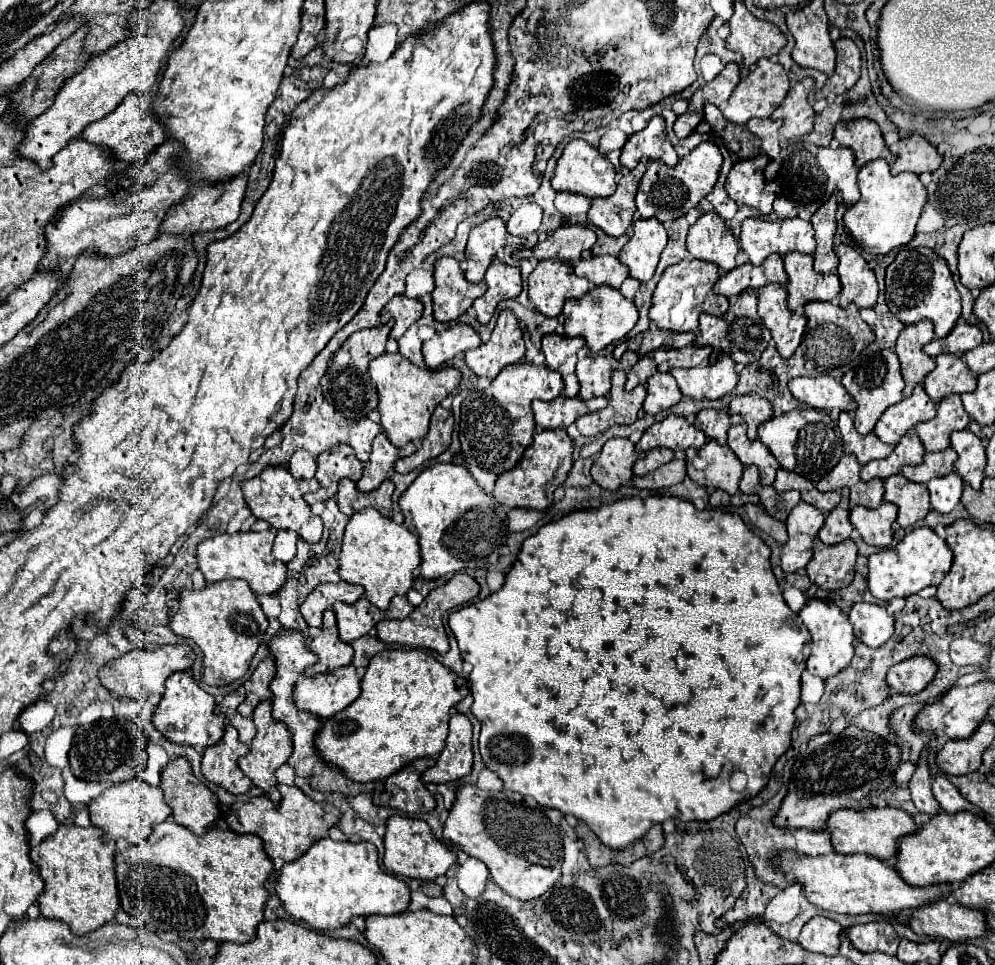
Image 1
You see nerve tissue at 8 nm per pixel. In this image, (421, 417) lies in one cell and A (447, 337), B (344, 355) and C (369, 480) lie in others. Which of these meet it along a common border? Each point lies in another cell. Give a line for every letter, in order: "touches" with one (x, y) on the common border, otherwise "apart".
A: touches (437, 367)
B: touches (371, 379)
C: touches (389, 440)

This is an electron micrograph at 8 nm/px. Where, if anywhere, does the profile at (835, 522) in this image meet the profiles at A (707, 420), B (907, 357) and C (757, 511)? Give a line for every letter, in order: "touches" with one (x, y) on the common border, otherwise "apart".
A: apart
B: apart
C: apart

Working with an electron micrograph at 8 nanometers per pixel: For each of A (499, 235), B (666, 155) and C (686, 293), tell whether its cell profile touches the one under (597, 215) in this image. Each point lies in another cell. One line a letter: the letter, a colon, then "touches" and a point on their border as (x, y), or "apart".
A: apart
B: touches (639, 161)
C: apart

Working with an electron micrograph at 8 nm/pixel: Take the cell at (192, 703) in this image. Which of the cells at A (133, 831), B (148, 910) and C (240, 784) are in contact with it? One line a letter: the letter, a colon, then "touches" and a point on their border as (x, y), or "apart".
A: apart
B: apart
C: touches (220, 738)

